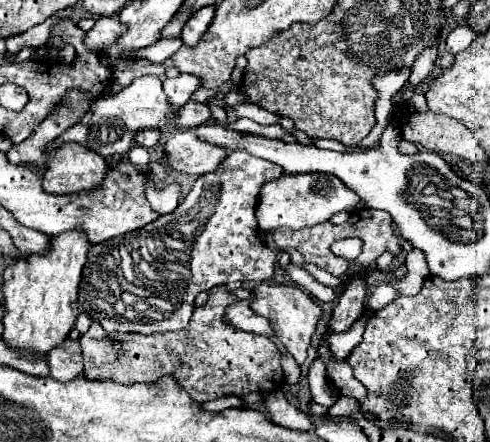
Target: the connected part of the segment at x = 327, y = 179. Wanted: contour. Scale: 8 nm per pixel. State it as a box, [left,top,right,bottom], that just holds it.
[257,173,361,231]

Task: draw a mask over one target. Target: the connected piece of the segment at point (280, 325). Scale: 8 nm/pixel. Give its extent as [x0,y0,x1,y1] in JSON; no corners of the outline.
[251,285,321,365]

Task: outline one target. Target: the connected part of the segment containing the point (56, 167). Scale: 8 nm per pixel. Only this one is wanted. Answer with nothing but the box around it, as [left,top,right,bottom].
[43,143,107,195]

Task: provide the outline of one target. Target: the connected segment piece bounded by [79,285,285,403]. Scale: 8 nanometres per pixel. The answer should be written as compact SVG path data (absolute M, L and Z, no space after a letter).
M217 285L209 291L207 303L193 311L189 327L171 333L109 333L99 325L99 321L91 321L89 331L79 339L85 377L133 385L173 375L199 403L221 395L247 395L253 391L271 393L277 391L277 387L281 389L285 381L281 351L267 335L255 335L231 327L225 319L225 311L233 303L239 303L239 299L225 285Z

